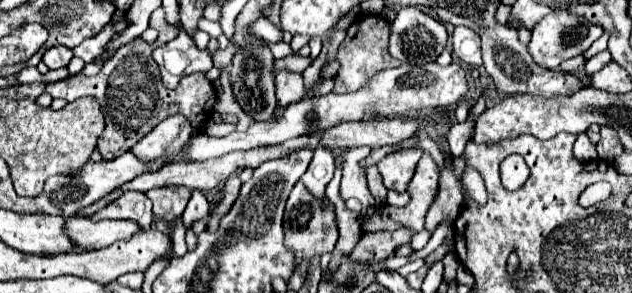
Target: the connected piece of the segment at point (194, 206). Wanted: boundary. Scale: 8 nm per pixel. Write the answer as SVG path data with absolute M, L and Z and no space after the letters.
M195 189L193 197L189 199L189 205L187 205L185 213L183 213L185 229L191 229L195 221L199 221L199 219L203 219L207 215L209 215L209 201L207 201L207 197L201 191Z

